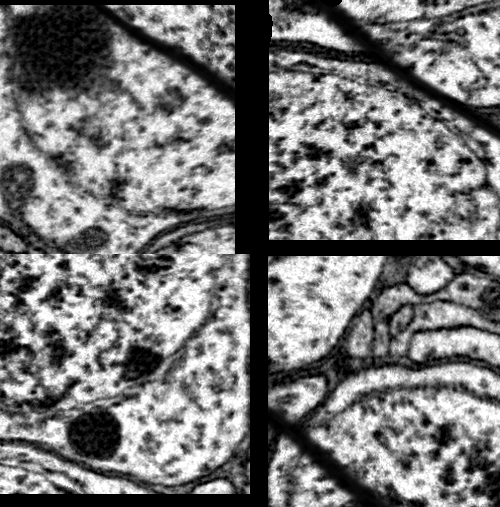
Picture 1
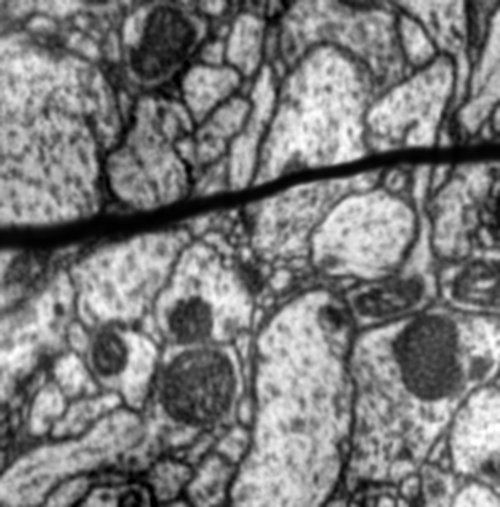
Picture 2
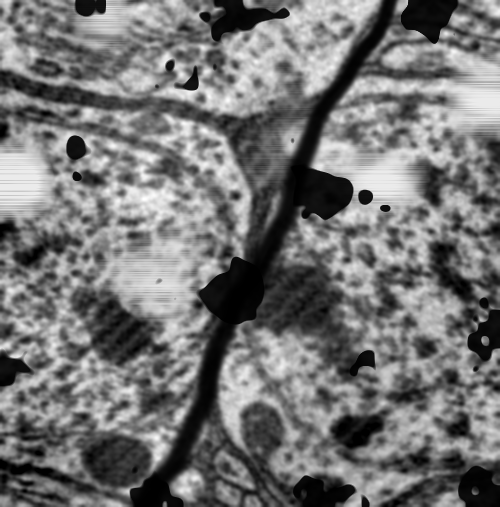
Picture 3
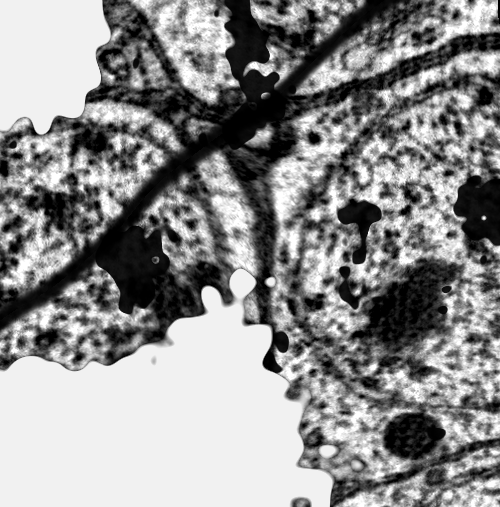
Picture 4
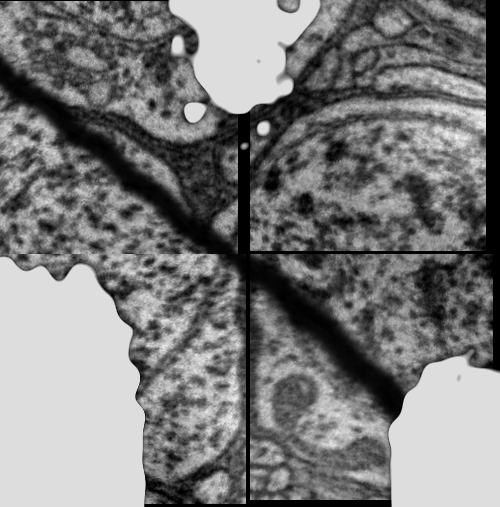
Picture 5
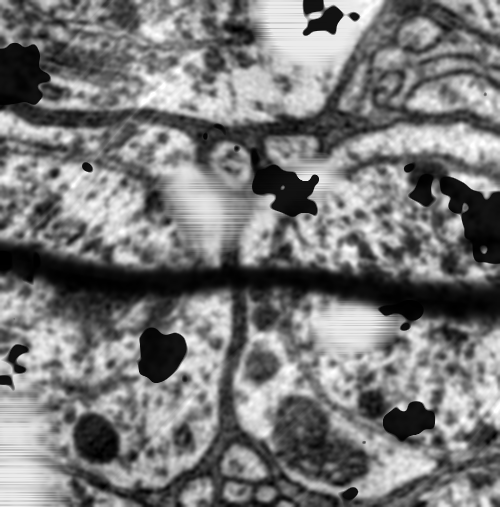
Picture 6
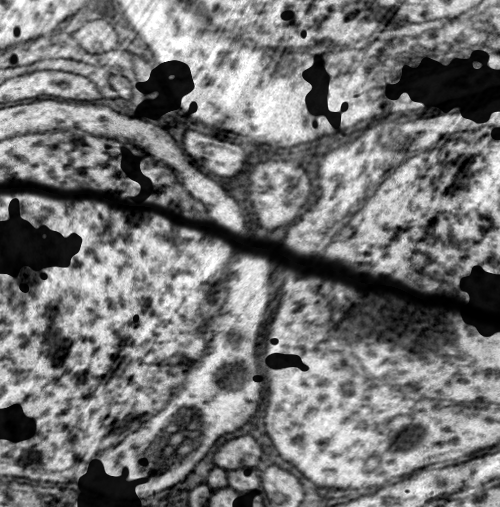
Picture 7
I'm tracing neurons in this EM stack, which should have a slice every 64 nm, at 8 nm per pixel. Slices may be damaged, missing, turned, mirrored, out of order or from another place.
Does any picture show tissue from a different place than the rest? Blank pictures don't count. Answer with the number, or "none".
2

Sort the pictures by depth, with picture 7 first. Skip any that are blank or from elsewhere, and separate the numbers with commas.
7, 6, 4, 3, 5, 1

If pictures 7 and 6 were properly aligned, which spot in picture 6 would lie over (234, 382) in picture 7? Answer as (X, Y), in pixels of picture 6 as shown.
(256, 373)

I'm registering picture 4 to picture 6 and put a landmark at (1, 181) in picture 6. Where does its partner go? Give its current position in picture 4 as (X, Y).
(482, 124)

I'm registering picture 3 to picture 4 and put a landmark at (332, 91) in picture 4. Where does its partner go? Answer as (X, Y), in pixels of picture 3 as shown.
(181, 109)

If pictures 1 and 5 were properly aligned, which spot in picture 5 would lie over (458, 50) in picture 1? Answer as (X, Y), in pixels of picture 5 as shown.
(162, 74)

